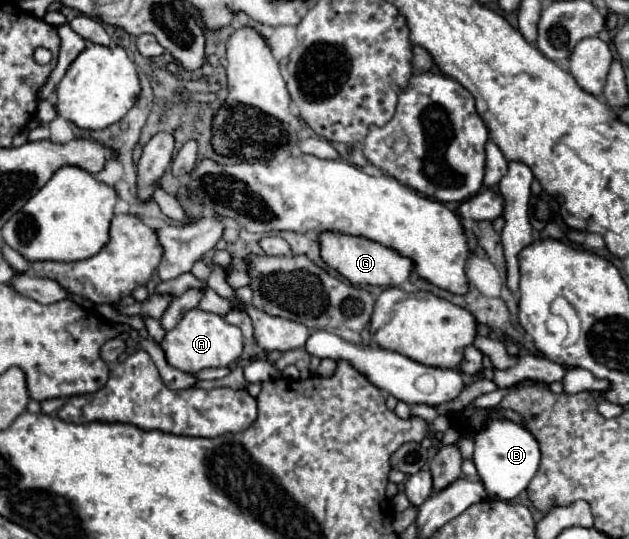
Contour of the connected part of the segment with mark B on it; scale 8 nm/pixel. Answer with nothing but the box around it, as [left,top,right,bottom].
[474,418,540,502]

